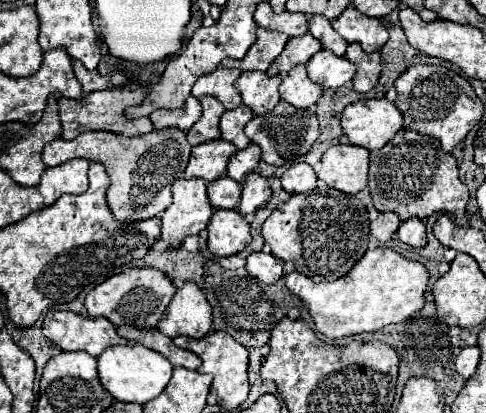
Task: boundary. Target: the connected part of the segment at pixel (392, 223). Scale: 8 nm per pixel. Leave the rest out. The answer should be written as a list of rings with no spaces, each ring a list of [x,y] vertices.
[[[379,213],[379,217],[371,223],[371,235],[379,241],[389,241],[397,229],[399,229],[399,217],[397,213]]]

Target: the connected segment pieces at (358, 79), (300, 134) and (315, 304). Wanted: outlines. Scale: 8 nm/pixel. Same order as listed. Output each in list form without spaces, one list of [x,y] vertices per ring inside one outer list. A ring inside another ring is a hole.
[[[349,43],[345,57],[355,63],[357,73],[353,77],[353,89],[359,93],[367,93],[377,85],[381,73],[381,53],[365,53],[359,43]]]
[[[279,101],[277,107],[273,111],[269,111],[267,115],[253,117],[245,127],[245,135],[261,147],[265,163],[279,167],[285,163],[293,163],[301,155],[311,151],[313,143],[319,137],[319,121],[311,109],[295,109],[295,107],[291,107],[291,103]]]
[[[387,247],[369,249],[347,275],[331,283],[313,283],[299,271],[293,271],[285,277],[289,291],[301,297],[307,305],[317,331],[329,339],[363,331],[379,331],[385,325],[409,319],[413,313],[423,309],[427,283],[429,271],[425,265],[411,261]]]

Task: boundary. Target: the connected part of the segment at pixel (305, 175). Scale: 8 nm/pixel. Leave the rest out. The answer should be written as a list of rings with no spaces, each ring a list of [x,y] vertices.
[[[297,163],[297,165],[291,165],[283,177],[281,177],[281,183],[283,183],[283,189],[287,193],[307,193],[311,189],[315,189],[317,185],[317,175],[313,171],[311,165],[307,163]]]

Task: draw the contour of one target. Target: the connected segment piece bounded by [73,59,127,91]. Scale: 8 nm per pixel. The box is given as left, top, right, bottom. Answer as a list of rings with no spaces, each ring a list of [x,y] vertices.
[[[73,59],[73,73],[83,85],[83,91],[101,91],[127,83],[127,77],[121,71],[115,71],[111,75],[101,75],[97,69],[87,71],[87,67],[83,67],[83,63],[79,63],[77,59]]]

